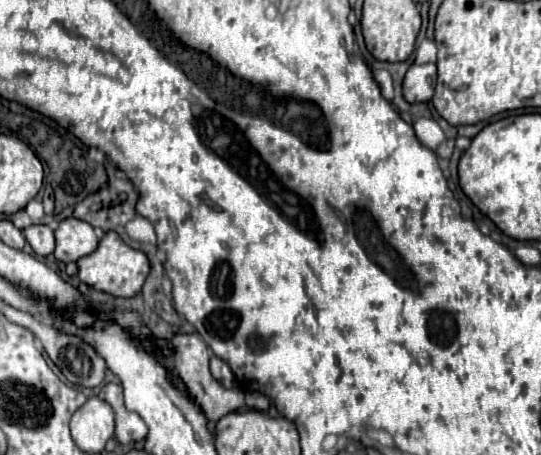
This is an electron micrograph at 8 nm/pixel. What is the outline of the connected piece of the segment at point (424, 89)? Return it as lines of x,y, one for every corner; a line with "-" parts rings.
412,65
404,77
404,97
408,103
430,101
436,87
436,65

